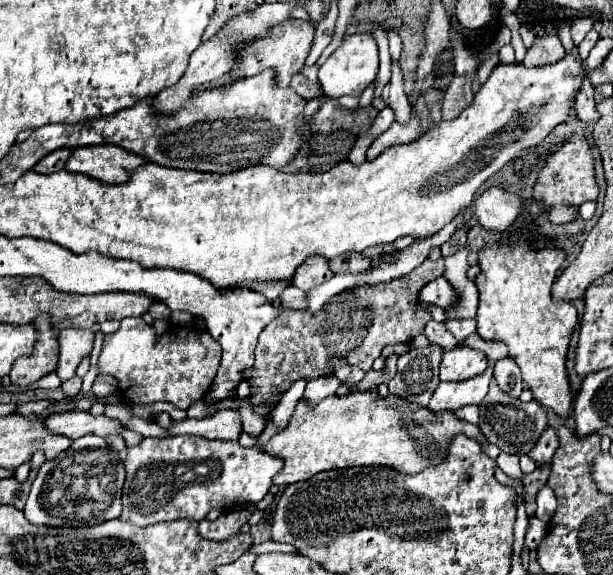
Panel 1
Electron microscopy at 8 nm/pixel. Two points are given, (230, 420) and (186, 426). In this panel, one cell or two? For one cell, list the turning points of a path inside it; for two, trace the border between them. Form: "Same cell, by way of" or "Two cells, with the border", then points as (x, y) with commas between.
Same cell, by way of (208, 426)

